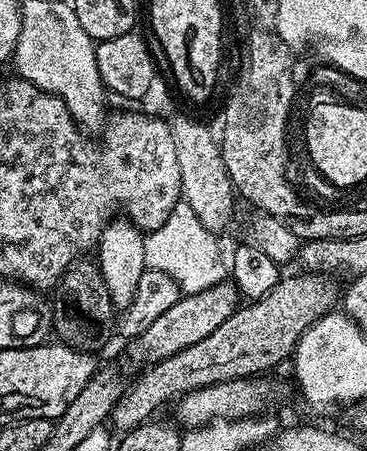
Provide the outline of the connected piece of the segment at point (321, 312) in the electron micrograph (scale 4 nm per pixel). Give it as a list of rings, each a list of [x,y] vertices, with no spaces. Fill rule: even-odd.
[[[299,271],[296,274],[296,277],[280,276],[277,287],[273,287],[273,291],[269,291],[269,295],[250,303],[240,304],[236,312],[231,314],[229,319],[225,320],[225,323],[217,327],[215,331],[205,336],[205,339],[193,343],[192,346],[185,347],[184,350],[177,351],[175,355],[169,355],[168,358],[146,366],[140,372],[143,374],[132,385],[130,382],[124,388],[121,399],[115,404],[115,410],[111,412],[109,421],[114,432],[119,435],[126,435],[138,429],[140,425],[150,422],[158,414],[155,412],[170,397],[179,399],[195,389],[209,387],[222,381],[267,375],[263,373],[275,371],[279,363],[288,360],[294,354],[301,335],[305,335],[305,331],[313,323],[317,323],[317,319],[321,319],[325,314],[332,312],[341,297],[341,289],[338,289],[331,282],[334,280],[330,276],[306,271]]]

